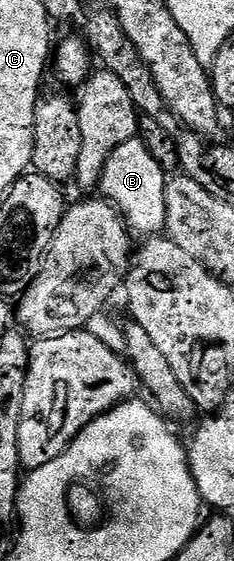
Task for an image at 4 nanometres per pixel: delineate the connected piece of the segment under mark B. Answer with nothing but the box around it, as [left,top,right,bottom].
[101,136,168,240]

